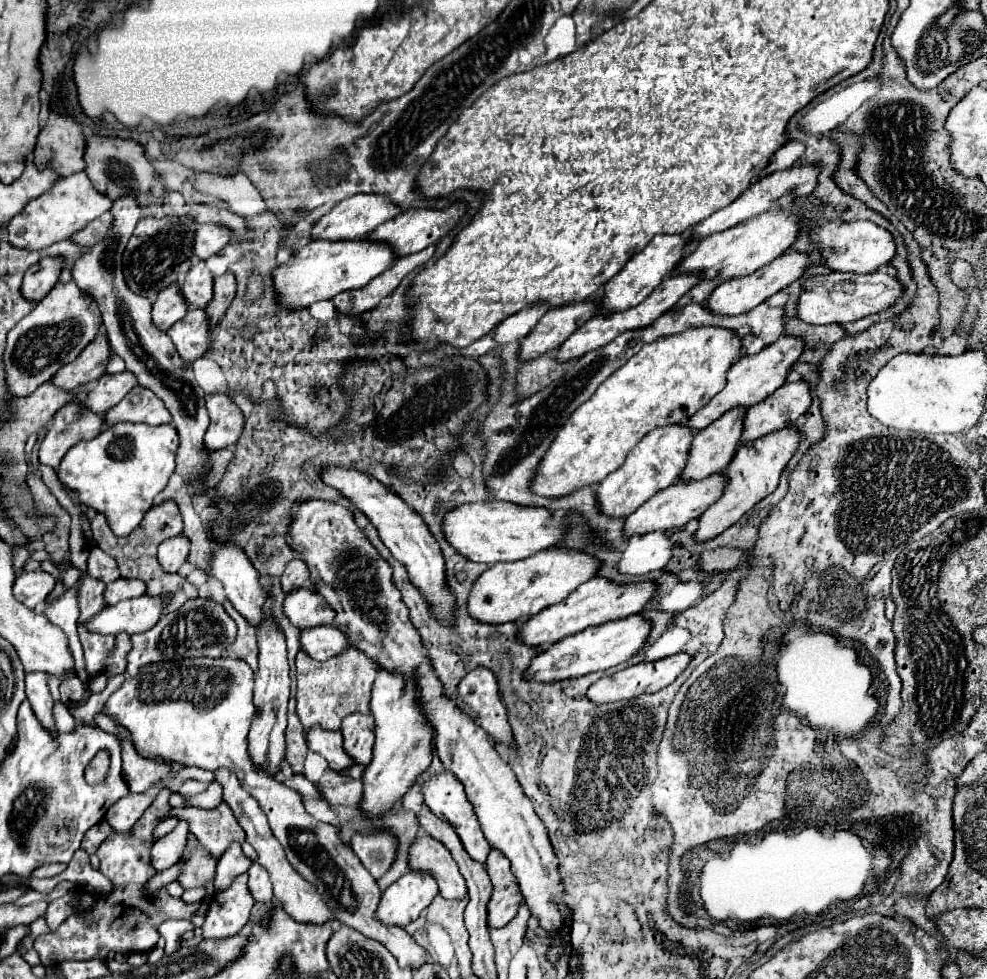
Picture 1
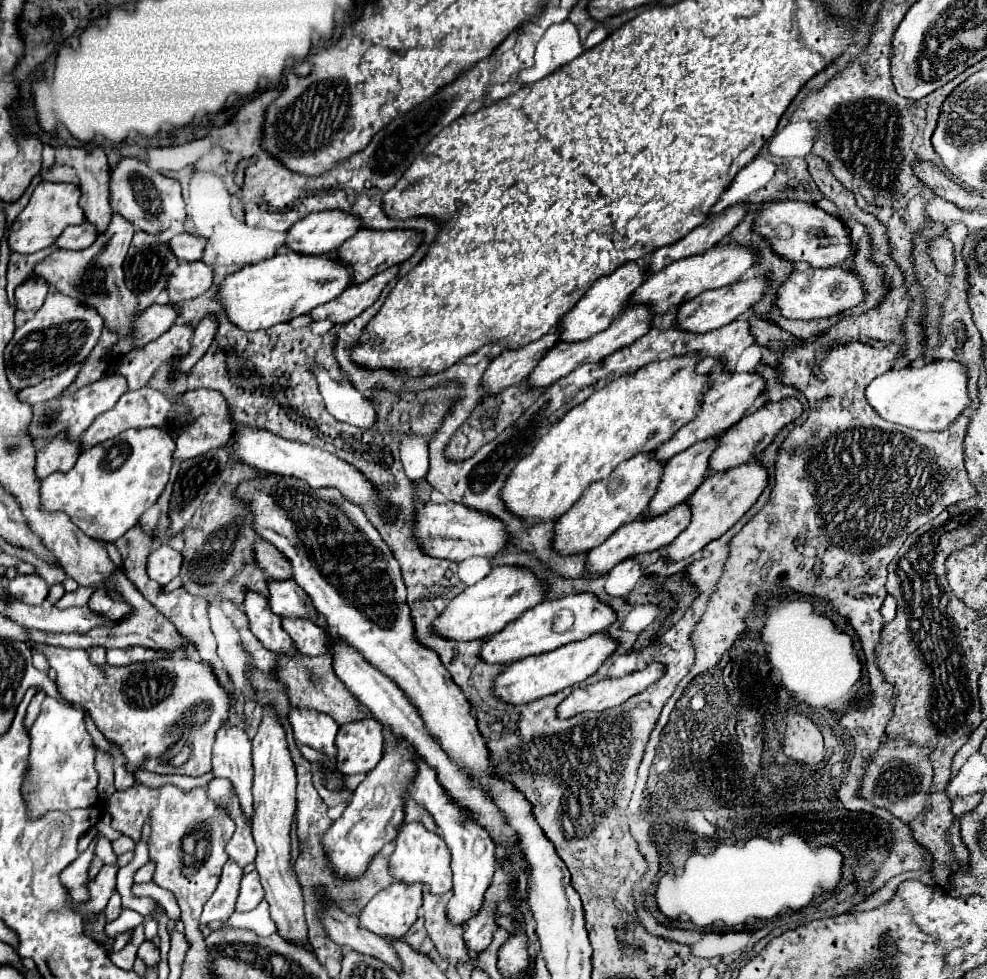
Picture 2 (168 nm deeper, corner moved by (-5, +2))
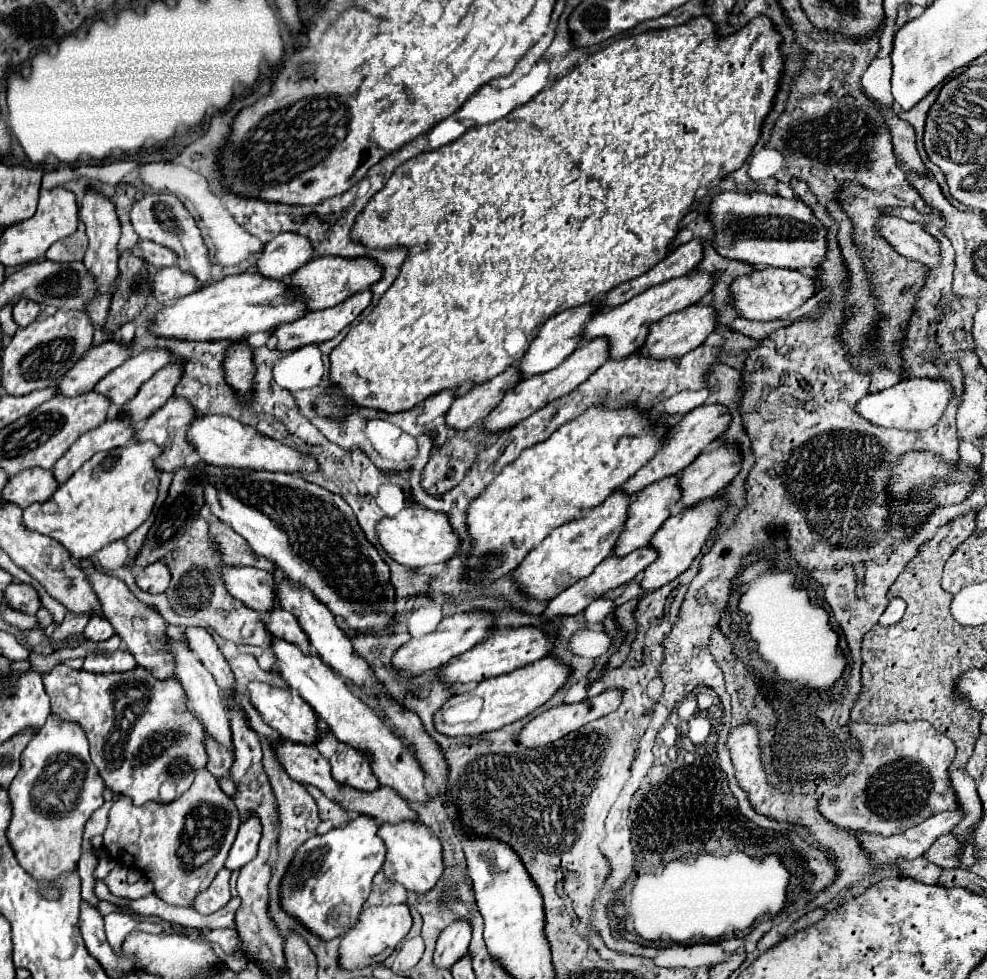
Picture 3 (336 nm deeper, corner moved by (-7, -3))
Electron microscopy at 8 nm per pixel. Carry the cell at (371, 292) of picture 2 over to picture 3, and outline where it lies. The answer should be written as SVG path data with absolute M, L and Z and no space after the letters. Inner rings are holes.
M362 291L342 301L336 307L306 313L302 319L294 323L286 323L274 329L274 335L278 337L276 349L280 351L298 349L310 343L324 343L336 337L346 325L350 325L370 305L370 301L372 301L370 291Z

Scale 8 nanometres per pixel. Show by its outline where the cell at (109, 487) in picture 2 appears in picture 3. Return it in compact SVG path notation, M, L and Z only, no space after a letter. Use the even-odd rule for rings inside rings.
M150 441L96 453L46 503L32 503L24 509L24 525L60 541L74 559L92 557L108 543L128 537L150 517L160 485L154 467L158 455L162 455L162 449Z

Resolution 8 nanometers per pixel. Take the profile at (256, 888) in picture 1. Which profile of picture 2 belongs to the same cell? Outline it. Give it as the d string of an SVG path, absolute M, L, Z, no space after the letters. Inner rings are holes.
M254 872L246 874L240 884L240 894L236 900L236 912L254 910L264 900L264 890L260 886L260 876Z

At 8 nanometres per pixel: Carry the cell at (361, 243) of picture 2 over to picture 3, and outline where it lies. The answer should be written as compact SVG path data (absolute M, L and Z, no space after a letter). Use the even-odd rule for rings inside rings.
M334 255L322 259L316 257L314 261L300 267L296 273L292 273L290 285L294 285L298 291L304 293L308 311L316 311L324 307L334 307L344 299L348 299L350 295L370 289L374 283L378 283L378 279L382 279L382 267L378 267L374 259L342 259Z

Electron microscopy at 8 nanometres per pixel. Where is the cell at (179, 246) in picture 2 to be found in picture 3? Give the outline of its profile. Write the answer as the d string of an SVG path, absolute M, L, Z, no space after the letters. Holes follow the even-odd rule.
M144 241L142 243L142 259L146 259L148 263L156 265L156 267L170 267L178 263L178 255L174 255L174 251L170 251L168 247L162 247L158 243L150 243Z

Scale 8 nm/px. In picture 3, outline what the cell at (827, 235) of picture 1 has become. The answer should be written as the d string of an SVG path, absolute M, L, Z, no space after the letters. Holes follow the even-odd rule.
M720 193L714 197L710 205L710 219L716 227L714 249L728 259L746 261L750 265L786 267L786 269L818 267L818 263L826 259L828 229L822 225L820 219L814 217L812 209L806 207L806 203L802 203L800 199L782 199L778 195L768 193Z

